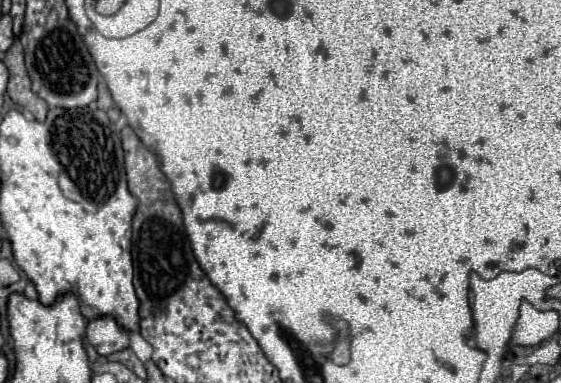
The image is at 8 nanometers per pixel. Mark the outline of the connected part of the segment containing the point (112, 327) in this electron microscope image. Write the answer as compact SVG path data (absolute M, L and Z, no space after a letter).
M98 317L90 321L86 327L86 339L102 357L126 349L130 343L128 333L114 321L114 317Z

